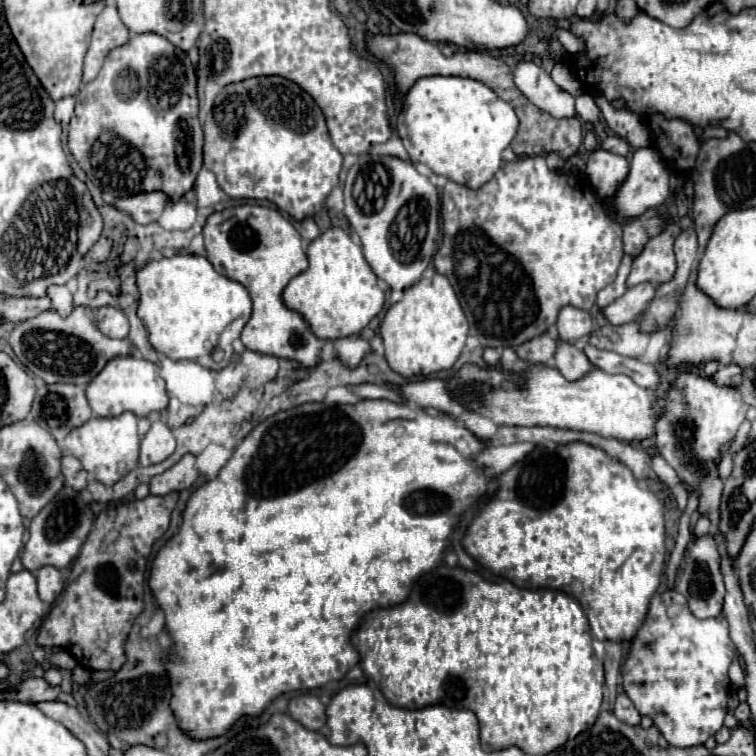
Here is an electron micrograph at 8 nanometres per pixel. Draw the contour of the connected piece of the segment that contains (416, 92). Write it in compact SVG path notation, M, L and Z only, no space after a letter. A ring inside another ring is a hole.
M422 77L406 93L396 123L412 161L428 165L458 185L480 189L502 165L502 153L518 133L518 117L488 85L464 77Z

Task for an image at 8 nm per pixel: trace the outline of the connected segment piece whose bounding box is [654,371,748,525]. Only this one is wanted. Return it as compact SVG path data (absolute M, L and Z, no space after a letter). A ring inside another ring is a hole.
M684 371L674 381L672 389L668 391L668 415L664 415L664 419L660 419L660 423L656 423L656 439L654 441L656 441L662 457L676 469L680 479L690 489L702 491L698 511L708 515L714 525L716 525L716 515L718 515L718 505L720 505L720 495L722 495L722 481L718 477L718 461L720 461L718 449L722 443L734 439L738 427L746 419L746 411L748 411L748 405L742 401L736 387L720 387L720 385L712 383L712 379L708 379L708 377L700 377L694 371Z

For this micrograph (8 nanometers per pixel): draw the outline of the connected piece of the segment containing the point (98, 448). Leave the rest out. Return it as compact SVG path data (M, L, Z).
M132 413L118 415L116 419L92 417L82 427L76 427L76 431L70 431L70 435L64 439L64 451L76 457L92 479L110 487L128 475L128 471L138 467L140 437L136 433L136 421L138 417Z

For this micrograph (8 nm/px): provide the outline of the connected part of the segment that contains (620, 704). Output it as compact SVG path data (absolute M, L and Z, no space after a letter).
M620 693L618 699L616 699L616 705L614 705L614 715L628 723L628 725L640 725L640 713L638 709L634 707L634 703L628 699L626 693Z

